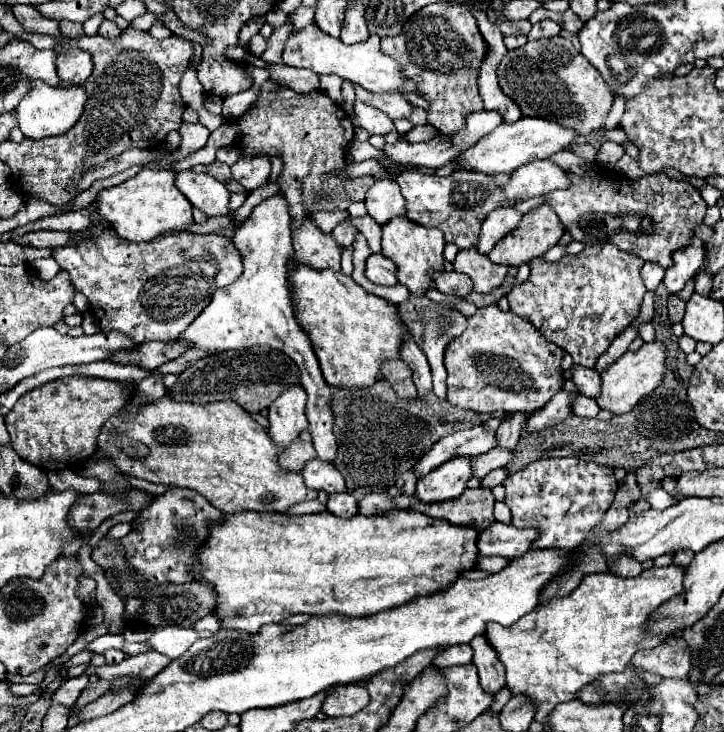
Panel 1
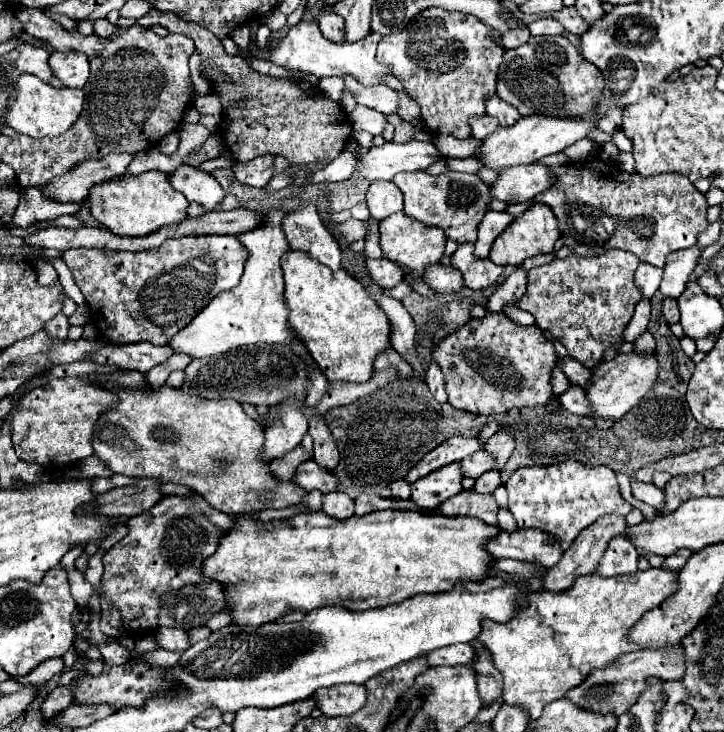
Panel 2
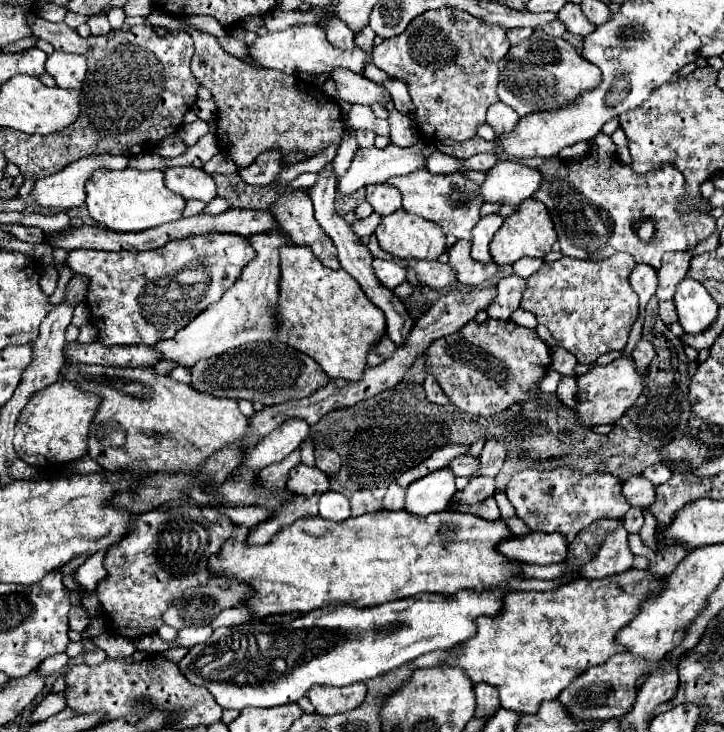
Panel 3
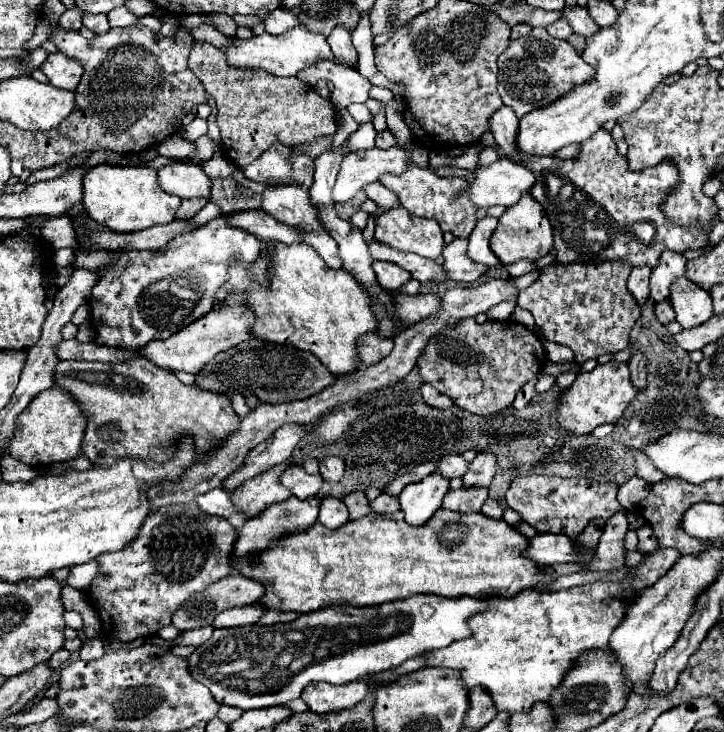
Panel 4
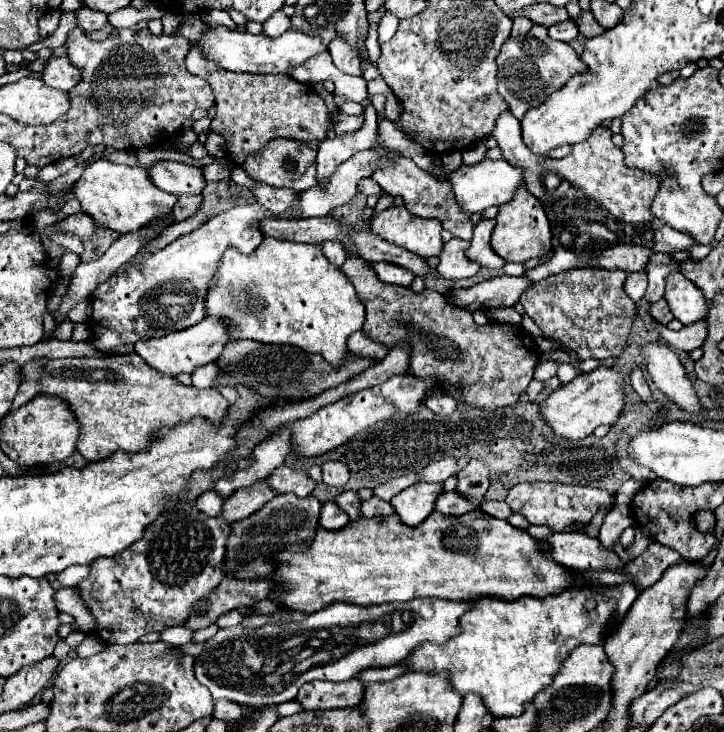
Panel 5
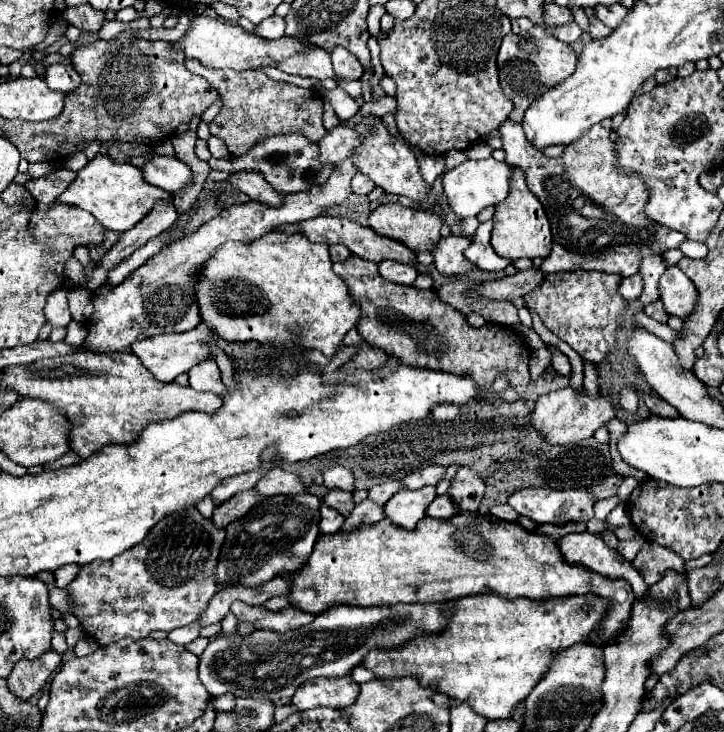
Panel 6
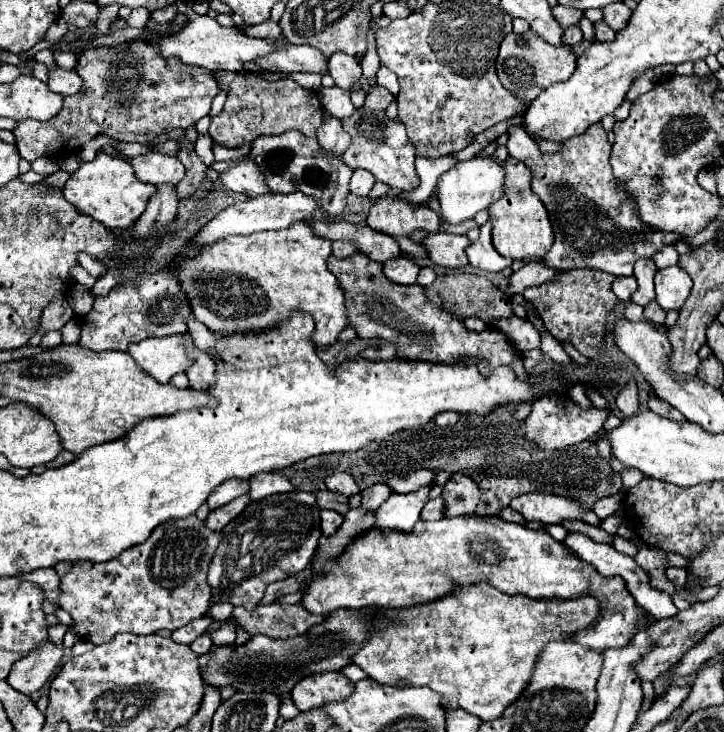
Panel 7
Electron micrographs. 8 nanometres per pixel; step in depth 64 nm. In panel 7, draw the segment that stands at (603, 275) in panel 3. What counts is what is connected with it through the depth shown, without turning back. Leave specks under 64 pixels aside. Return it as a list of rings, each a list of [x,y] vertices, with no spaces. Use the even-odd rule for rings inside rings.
[[[576,268],[562,272],[560,276],[556,276],[556,280],[548,280],[548,284],[526,288],[522,296],[538,308],[538,314],[546,330],[556,340],[568,340],[582,356],[594,358],[602,348],[606,316],[612,312],[614,304],[618,302],[610,288],[612,280],[614,276],[608,272],[594,268],[582,268],[582,270]]]

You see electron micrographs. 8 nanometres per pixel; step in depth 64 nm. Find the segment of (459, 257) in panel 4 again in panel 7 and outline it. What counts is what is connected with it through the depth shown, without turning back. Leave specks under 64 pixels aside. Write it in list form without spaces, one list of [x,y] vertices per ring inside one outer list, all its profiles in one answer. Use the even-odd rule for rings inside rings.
[[[434,232],[422,240],[422,246],[426,248],[428,258],[434,264],[440,264],[446,268],[460,268],[468,264],[466,252],[464,252],[468,244],[470,244],[468,236],[450,234],[450,232]]]

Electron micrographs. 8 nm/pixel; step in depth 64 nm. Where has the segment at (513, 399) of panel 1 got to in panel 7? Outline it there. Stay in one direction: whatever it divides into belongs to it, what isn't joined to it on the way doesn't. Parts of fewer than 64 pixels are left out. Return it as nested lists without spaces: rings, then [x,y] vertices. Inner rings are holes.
[[[356,252],[342,260],[330,256],[328,268],[338,278],[338,284],[344,292],[348,324],[356,330],[360,338],[380,336],[386,340],[396,340],[398,356],[408,356],[416,360],[448,362],[456,360],[456,356],[480,356],[484,364],[490,364],[488,368],[512,364],[512,368],[516,368],[516,372],[524,376],[526,370],[522,364],[522,354],[518,356],[516,348],[512,348],[506,336],[502,336],[496,328],[486,328],[480,334],[466,330],[462,320],[456,320],[456,316],[448,316],[448,312],[440,312],[440,308],[428,304],[428,298],[418,284],[408,288],[390,282],[382,272],[382,264],[370,260],[366,254]]]

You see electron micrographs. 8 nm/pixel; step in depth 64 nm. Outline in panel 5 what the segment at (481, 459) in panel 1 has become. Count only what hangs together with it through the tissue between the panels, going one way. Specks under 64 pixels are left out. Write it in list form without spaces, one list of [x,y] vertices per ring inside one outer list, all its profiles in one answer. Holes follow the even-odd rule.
[[[440,460],[436,464],[428,464],[418,474],[418,482],[444,482],[448,476],[456,474],[456,462],[454,460]]]

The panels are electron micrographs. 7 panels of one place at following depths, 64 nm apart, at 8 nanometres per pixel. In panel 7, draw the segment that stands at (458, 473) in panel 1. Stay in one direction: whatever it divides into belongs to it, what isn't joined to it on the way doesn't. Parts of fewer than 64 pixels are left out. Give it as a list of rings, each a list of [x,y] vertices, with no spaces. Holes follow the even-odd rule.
[[[424,486],[410,494],[390,494],[390,498],[376,510],[374,528],[380,532],[410,532],[412,526],[420,520],[420,512],[428,502],[428,492],[430,488]]]

